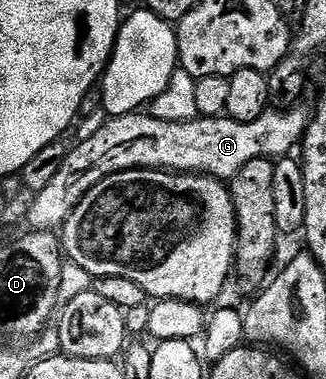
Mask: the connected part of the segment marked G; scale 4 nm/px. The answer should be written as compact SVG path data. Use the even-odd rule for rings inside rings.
M300 105L290 107L287 111L277 111L268 109L257 121L242 123L230 117L202 118L186 120L184 123L174 123L173 121L157 120L151 113L134 113L125 116L108 118L101 124L88 139L80 141L76 147L72 146L65 157L65 165L61 165L61 173L45 185L34 196L31 208L27 211L27 227L32 231L54 231L58 232L67 218L77 209L77 205L105 177L116 175L122 171L137 171L140 169L154 169L157 171L170 171L172 173L182 173L184 175L210 175L212 179L229 181L249 161L258 159L269 159L278 161L290 156L291 151L300 146L304 133L307 132L309 122L309 111L306 106Z

